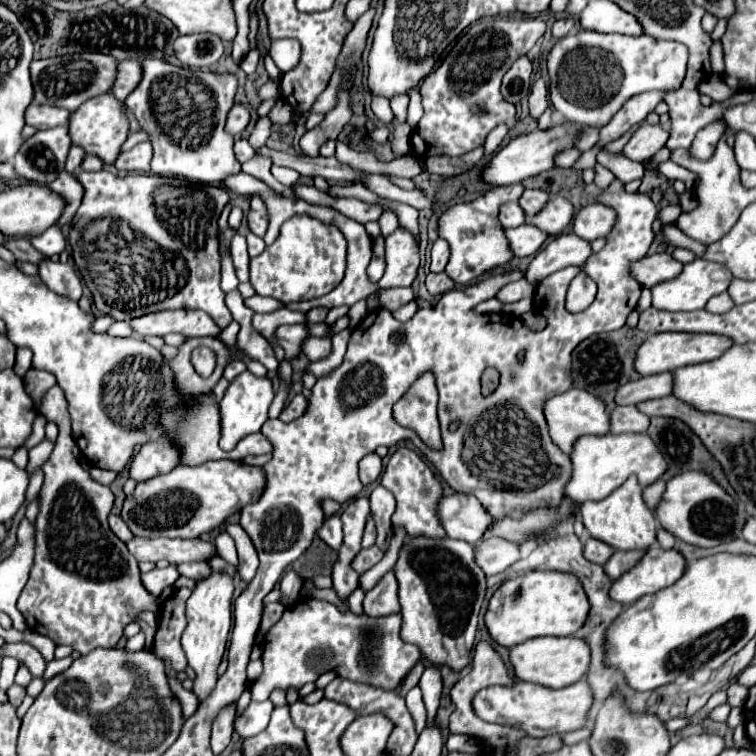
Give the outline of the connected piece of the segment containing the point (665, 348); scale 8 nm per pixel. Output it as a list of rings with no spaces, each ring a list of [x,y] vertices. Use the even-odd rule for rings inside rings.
[[[656,333],[648,335],[642,347],[638,347],[634,357],[634,369],[646,377],[646,375],[658,375],[666,371],[674,371],[684,365],[694,365],[702,361],[712,361],[718,355],[722,355],[732,345],[730,339],[710,335],[710,333]]]

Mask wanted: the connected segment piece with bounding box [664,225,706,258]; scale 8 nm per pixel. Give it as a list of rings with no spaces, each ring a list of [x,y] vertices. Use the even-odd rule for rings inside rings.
[[[669,225],[664,229],[664,241],[677,248],[690,249],[699,258],[702,258],[706,251],[706,245],[689,238],[676,225]]]

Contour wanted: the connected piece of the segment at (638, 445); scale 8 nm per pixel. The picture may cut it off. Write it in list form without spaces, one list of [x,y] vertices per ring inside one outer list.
[[[626,433],[626,435],[582,435],[578,443],[574,443],[574,453],[570,453],[572,461],[572,477],[564,487],[564,495],[576,503],[598,501],[608,497],[614,489],[618,489],[630,475],[638,477],[642,487],[660,479],[666,471],[666,461],[660,455],[658,447],[646,433]]]

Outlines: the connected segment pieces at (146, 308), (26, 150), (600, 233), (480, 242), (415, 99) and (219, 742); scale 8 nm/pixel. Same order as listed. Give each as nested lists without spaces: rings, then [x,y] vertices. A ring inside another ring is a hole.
[[[80,171],[76,175],[76,179],[82,183],[84,187],[84,197],[82,197],[82,205],[78,209],[78,215],[74,215],[72,219],[72,227],[68,233],[68,245],[72,249],[72,259],[86,283],[86,287],[90,289],[92,297],[94,297],[94,305],[100,313],[106,313],[118,321],[130,321],[138,315],[146,315],[150,311],[164,311],[164,309],[184,309],[184,307],[198,307],[202,311],[206,311],[220,327],[226,327],[232,321],[232,313],[228,311],[226,303],[224,303],[224,291],[220,289],[220,265],[218,265],[218,217],[222,213],[222,207],[230,201],[228,199],[228,191],[224,187],[212,187],[212,185],[204,185],[204,183],[194,183],[192,185],[184,185],[182,189],[174,189],[174,183],[192,183],[188,179],[178,179],[178,177],[160,177],[160,175],[126,175],[126,177],[118,177],[112,175],[108,171]],[[194,193],[206,193],[210,195],[210,207],[196,207],[194,203]],[[200,263],[208,263],[214,269],[214,275],[210,279],[200,277],[198,275],[198,265]]]
[[[54,127],[38,131],[34,137],[26,139],[14,157],[14,169],[20,177],[48,185],[64,171],[64,157],[72,139],[68,127]]]
[[[590,203],[574,215],[572,233],[578,235],[580,239],[594,241],[598,237],[606,237],[614,227],[614,221],[616,221],[616,215],[612,209],[600,203]]]
[[[522,183],[510,185],[510,187],[494,187],[486,195],[478,197],[470,203],[458,203],[444,211],[440,217],[440,237],[450,243],[452,257],[446,265],[446,275],[458,283],[468,285],[476,281],[482,273],[490,271],[496,265],[506,265],[512,259],[512,251],[508,247],[508,241],[502,233],[502,225],[498,223],[498,209],[506,201],[516,201],[524,191]]]
[[[414,87],[410,91],[410,107],[408,107],[408,125],[414,129],[418,125],[418,121],[422,119],[424,111],[422,111],[422,103],[420,103],[420,89]]]
[[[230,703],[230,707],[226,707],[222,713],[216,715],[214,723],[212,723],[212,735],[210,735],[210,747],[214,751],[214,755],[220,755],[226,745],[230,743],[232,737],[232,721],[236,715],[236,705]]]

